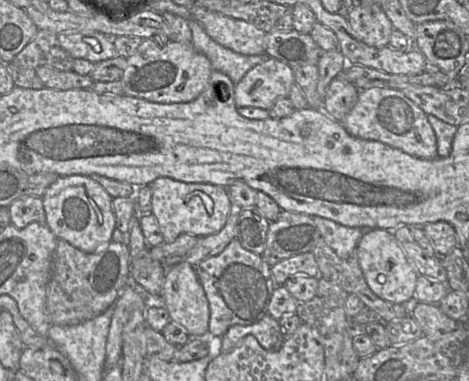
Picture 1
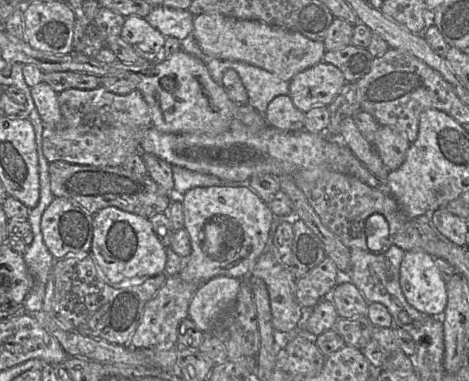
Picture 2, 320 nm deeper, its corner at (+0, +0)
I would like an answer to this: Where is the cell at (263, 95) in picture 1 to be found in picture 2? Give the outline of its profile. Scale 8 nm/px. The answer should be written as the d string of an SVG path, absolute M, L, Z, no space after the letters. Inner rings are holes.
M322 61L289 81L288 96L306 113L316 106L329 106L346 83L341 70Z

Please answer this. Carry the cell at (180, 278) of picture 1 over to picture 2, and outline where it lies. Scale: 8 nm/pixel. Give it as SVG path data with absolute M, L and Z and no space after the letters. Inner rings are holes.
M217 276L200 285L188 308L188 318L204 333L211 332L235 300L241 280Z

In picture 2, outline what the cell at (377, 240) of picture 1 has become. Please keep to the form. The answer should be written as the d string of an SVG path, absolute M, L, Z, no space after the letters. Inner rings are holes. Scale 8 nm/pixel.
M406 251L400 265L399 283L407 302L418 311L441 316L447 304L447 284L434 257L422 251Z

